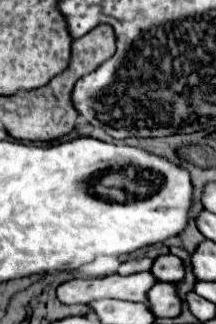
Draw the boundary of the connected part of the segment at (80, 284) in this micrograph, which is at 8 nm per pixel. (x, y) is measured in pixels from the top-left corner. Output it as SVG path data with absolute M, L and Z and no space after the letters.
M139 272L139 274L129 274L129 276L111 274L111 276L103 276L103 278L77 278L77 280L69 280L69 282L61 284L57 288L57 298L65 304L89 304L89 302L101 300L101 298L147 302L147 290L151 290L151 286L155 286L157 282L159 280L151 272Z

